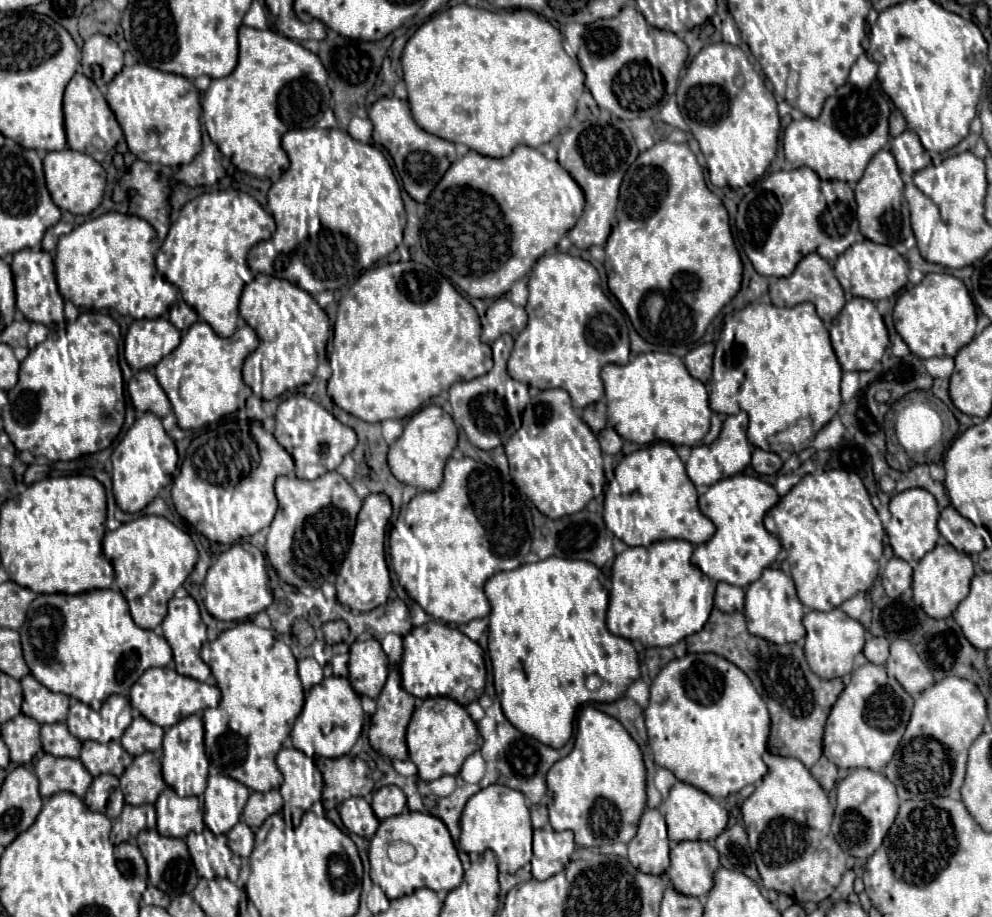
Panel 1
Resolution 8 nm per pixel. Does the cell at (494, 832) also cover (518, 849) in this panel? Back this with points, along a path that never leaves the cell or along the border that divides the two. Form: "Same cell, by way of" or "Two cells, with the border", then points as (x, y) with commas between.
Same cell, by way of (510, 832)

